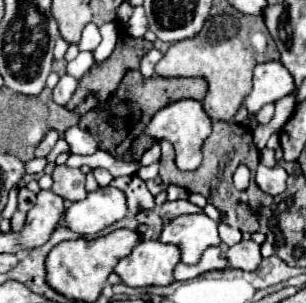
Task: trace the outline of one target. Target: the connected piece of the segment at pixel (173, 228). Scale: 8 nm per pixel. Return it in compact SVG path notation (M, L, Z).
M179 215L163 225L161 243L173 243L181 249L183 263L197 263L201 259L201 251L209 245L221 245L217 235L217 221L207 215Z

